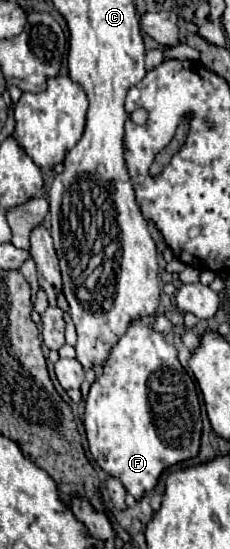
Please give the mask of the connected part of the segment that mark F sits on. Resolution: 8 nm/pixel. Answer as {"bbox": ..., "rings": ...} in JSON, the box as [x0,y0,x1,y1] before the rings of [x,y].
{"bbox":[84,321,202,499],"rings":[[[134,321],[130,325],[128,333],[122,335],[118,345],[112,349],[104,373],[92,383],[84,409],[84,427],[94,461],[106,473],[120,479],[124,489],[134,499],[140,499],[146,491],[152,491],[168,467],[198,455],[202,419],[196,385],[180,365],[176,347],[168,343],[164,335],[156,333],[146,321]]]}

